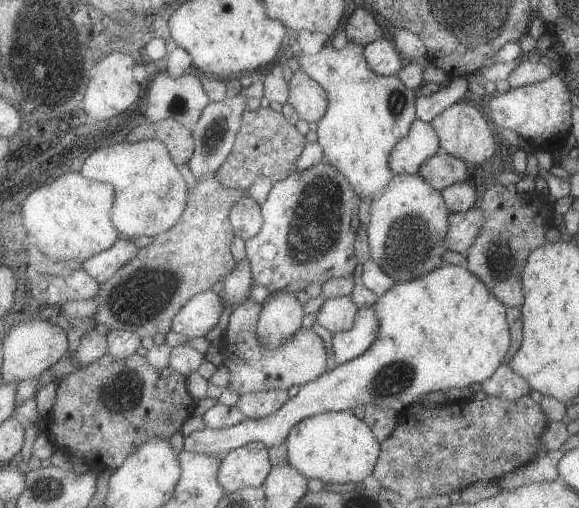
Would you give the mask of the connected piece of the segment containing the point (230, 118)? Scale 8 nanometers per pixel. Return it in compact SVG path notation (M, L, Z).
M242 93L237 97L228 97L225 101L212 101L203 110L203 115L193 127L197 138L197 149L194 158L188 163L198 180L218 173L232 156L247 111L246 102L248 102L247 97Z

